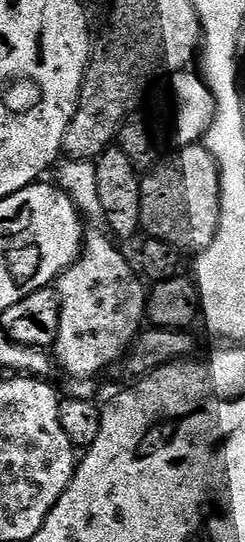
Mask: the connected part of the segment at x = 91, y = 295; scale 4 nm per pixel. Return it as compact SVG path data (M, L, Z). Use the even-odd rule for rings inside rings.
M89 229L85 233L80 259L58 279L60 324L54 347L54 362L76 381L69 384L67 393L73 398L89 400L97 396L95 384L88 381L95 374L110 369L115 362L125 361L145 325L148 308L146 286L141 275L134 266L132 271L127 256L101 230Z

